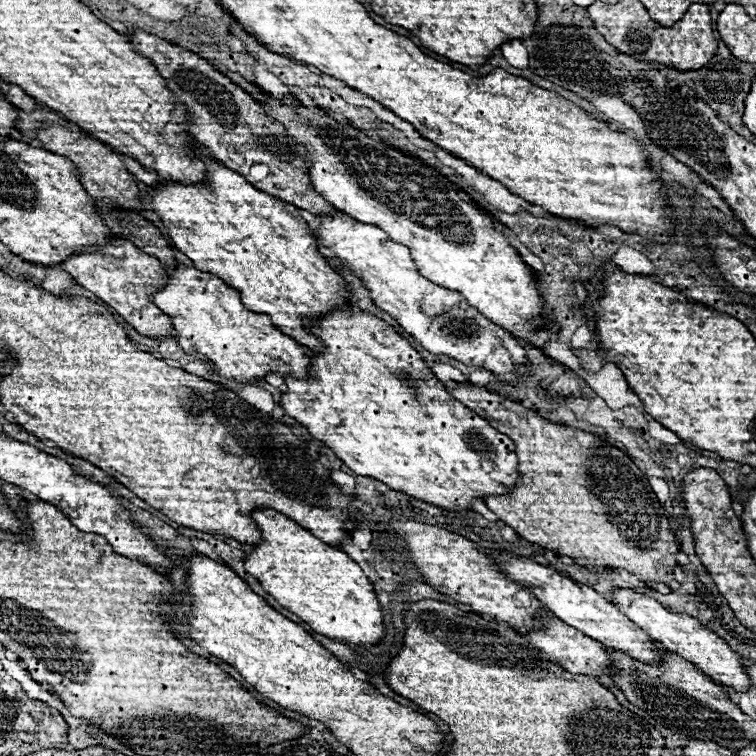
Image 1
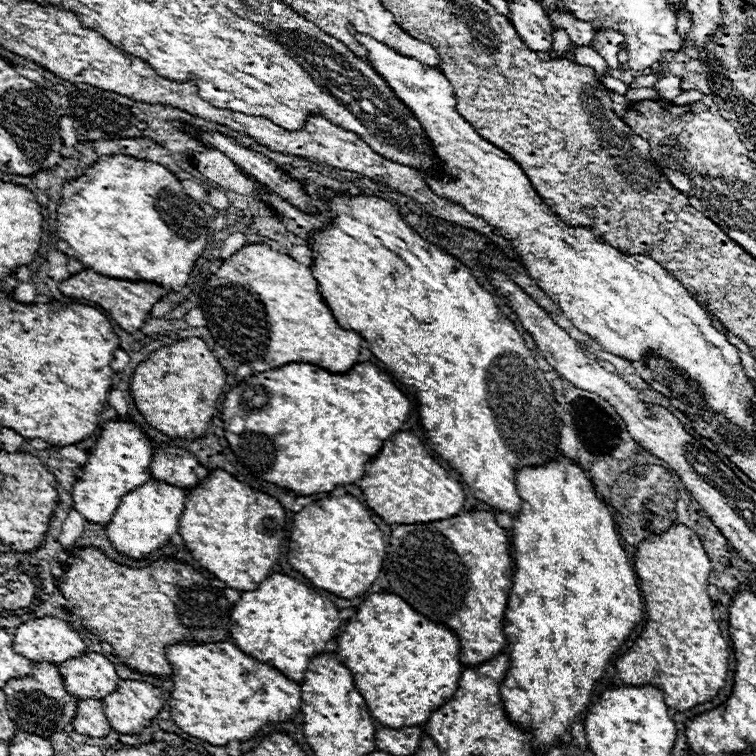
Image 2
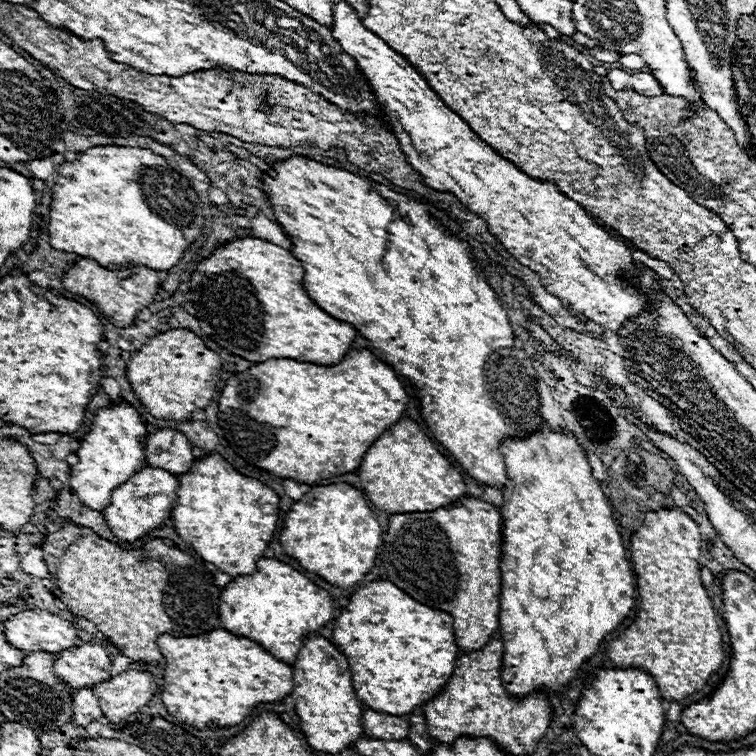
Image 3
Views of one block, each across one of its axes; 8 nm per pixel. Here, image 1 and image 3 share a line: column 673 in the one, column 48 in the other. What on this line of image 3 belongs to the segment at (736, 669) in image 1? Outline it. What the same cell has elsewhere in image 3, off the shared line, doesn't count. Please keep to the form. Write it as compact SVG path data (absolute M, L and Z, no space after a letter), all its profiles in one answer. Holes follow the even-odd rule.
M22 610L10 616L4 624L4 636L10 646L18 650L44 650L56 654L76 644L76 628L72 622L46 612L46 610Z

